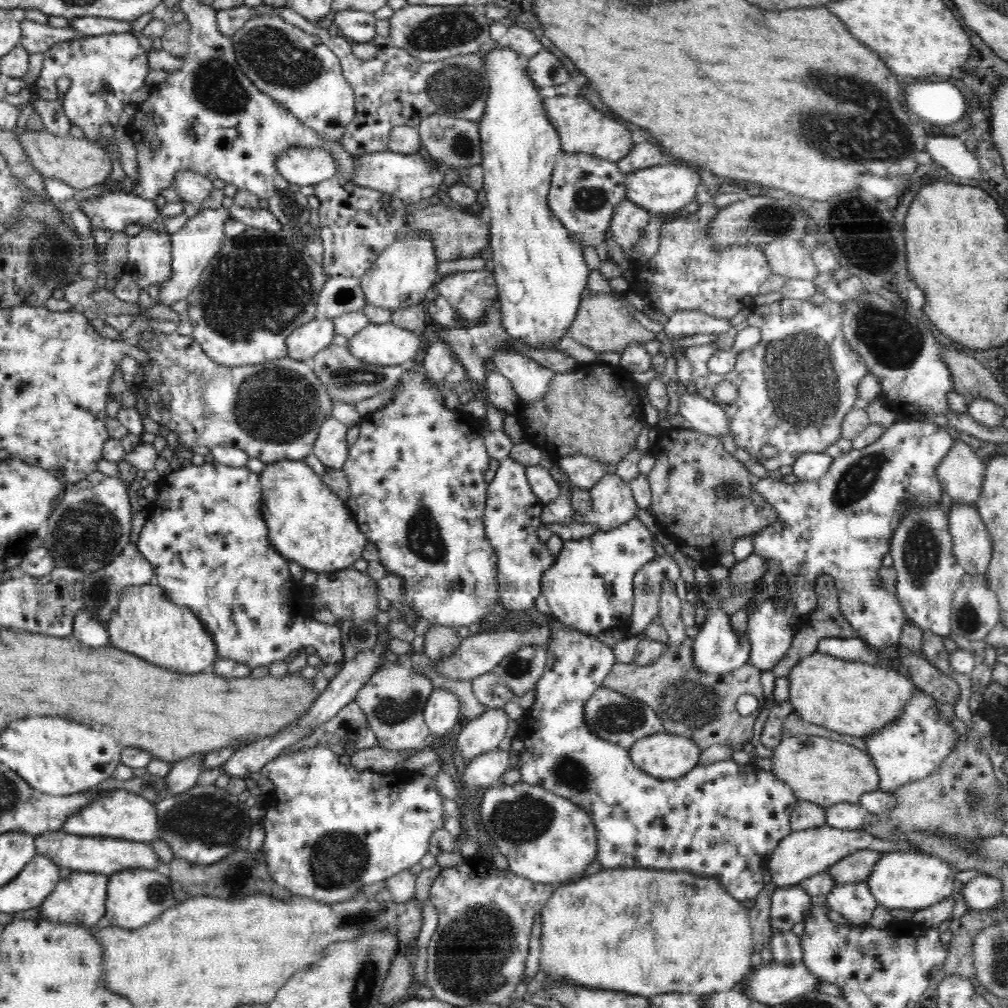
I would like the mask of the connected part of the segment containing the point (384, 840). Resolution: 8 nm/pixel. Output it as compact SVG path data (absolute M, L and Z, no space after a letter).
M315 746L314 748L300 749L298 752L284 752L275 760L269 761L261 771L261 776L266 776L268 780L274 783L274 789L270 792L269 797L264 797L260 804L265 810L265 817L260 821L265 830L263 842L263 851L268 872L276 884L288 889L292 895L316 899L320 903L328 905L344 903L349 899L354 899L356 892L360 891L366 885L386 880L402 870L412 868L414 864L420 862L428 854L430 838L436 832L436 829L443 828L446 811L444 811L444 802L442 795L436 789L436 777L424 775L415 772L386 772L376 773L375 771L358 771L351 765L341 764L339 757L328 747Z

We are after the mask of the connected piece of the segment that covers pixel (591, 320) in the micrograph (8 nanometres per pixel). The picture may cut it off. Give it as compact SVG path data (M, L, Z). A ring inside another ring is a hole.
M587 292L584 295L575 319L572 321L571 326L568 327L566 334L576 340L576 342L587 346L597 353L622 353L633 342L650 342L656 336L654 332L642 327L616 297L593 292Z

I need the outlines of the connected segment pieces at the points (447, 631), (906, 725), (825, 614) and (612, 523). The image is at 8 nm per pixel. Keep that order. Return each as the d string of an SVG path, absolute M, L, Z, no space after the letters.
M435 625L424 634L424 649L420 653L425 654L433 662L444 660L452 656L460 644L456 627Z
M918 689L898 718L878 732L862 738L880 775L879 788L883 791L890 792L898 786L927 777L939 769L940 764L951 754L954 744L962 735L961 727L957 729L955 725L946 723L938 715L936 703L930 694Z
M832 580L830 586L820 586L820 603L817 603L810 616L810 623L794 636L786 656L772 668L776 678L786 677L801 658L815 654L819 642L824 638L858 638L850 623L842 617L838 591Z
M606 473L591 489L592 510L582 522L609 531L636 517L639 510L630 485L616 473Z

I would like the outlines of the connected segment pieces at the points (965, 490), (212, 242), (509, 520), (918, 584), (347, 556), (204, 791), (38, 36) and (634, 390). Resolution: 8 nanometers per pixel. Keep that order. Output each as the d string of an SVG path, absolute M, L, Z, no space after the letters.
M948 428L953 438L952 448L937 466L935 475L951 500L974 505L981 493L986 465L975 451L975 444L959 439L960 433Z
M224 207L218 210L202 210L177 232L171 234L172 278L160 289L158 305L169 306L177 300L186 299L199 286L202 274L225 241L225 224L231 220L230 212Z
M509 456L499 461L494 479L487 484L487 501L483 514L486 536L497 556L497 593L500 606L510 611L525 610L533 606L534 600L541 594L542 575L555 563L556 558L551 555L546 547L546 542L538 539L538 528L544 523L541 520L541 512L545 503L538 500L538 497L532 492L525 475L525 468L526 466L514 461Z
M940 503L914 507L903 514L894 530L889 548L896 570L895 594L908 621L920 630L932 632L942 638L951 635L953 598L965 573L953 553L948 517Z
M283 460L267 464L260 472L259 479L262 489L261 511L268 527L268 539L286 560L294 561L307 570L321 573L345 569L362 558L368 540L360 530L355 516L346 502L329 489L322 482L321 476L304 460Z
M214 783L194 785L184 792L168 794L155 807L159 839L170 846L175 858L209 865L248 846L249 831L254 826L254 821L248 815L248 804L228 792L226 787L219 788Z
M28 19L21 22L20 47L24 47L30 54L50 50L54 44L82 38L83 32L69 28L56 28L48 23L40 23Z
M598 361L583 363L567 372L554 373L548 388L539 403L522 403L515 411L523 429L523 440L539 448L545 457L553 456L558 459L580 454L608 466L616 464L632 447L636 447L636 439L647 423L644 411L641 411L645 391L624 368Z

